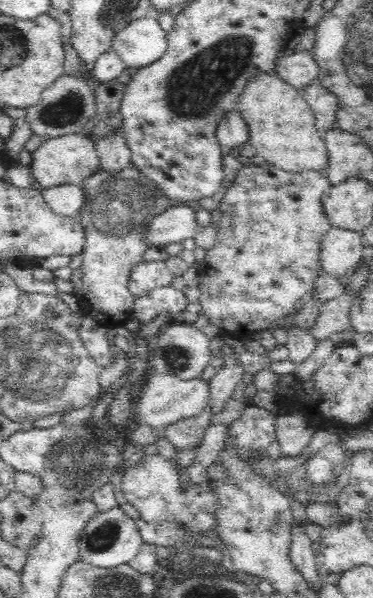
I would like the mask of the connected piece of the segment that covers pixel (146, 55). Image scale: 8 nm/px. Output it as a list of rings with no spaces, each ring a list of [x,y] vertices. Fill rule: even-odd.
[[[136,17],[124,24],[110,40],[111,50],[123,61],[125,68],[143,68],[158,61],[167,48],[166,32],[158,19]]]

